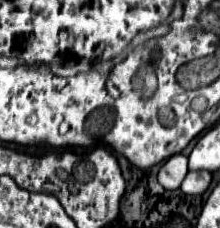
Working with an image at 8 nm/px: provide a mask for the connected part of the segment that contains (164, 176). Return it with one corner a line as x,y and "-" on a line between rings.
173,155
159,171
159,183
169,189
169,191
175,191
181,187
185,175
187,175
187,157
185,155

